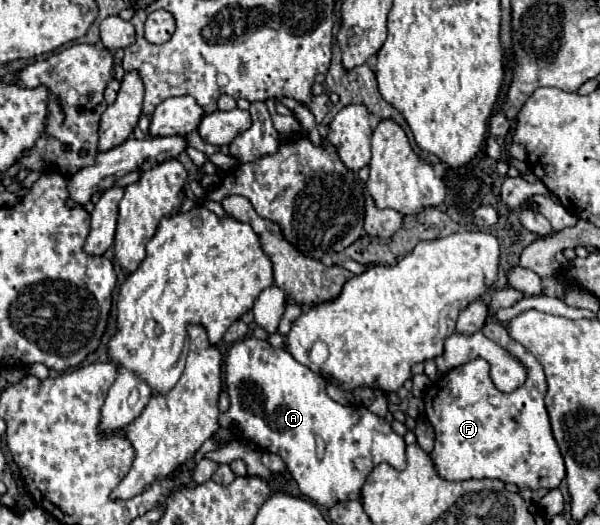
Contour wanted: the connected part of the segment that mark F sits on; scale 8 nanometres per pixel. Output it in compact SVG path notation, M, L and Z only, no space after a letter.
M487 322L483 334L517 356L529 376L523 386L505 394L491 382L489 364L483 358L475 358L437 380L429 388L431 404L427 404L427 418L435 430L435 448L431 452L435 468L441 478L451 482L495 478L529 490L559 488L565 478L565 466L545 410L547 380L543 366L527 348L511 340L507 328L499 322Z

